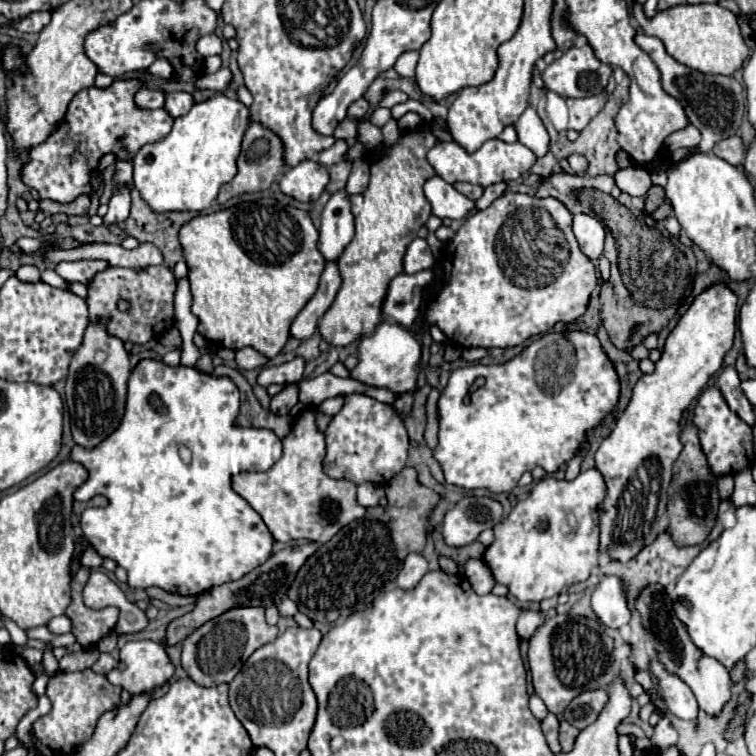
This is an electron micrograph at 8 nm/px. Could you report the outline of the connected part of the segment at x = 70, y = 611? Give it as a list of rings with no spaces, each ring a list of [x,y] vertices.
[[[81,567],[71,581],[71,605],[67,607],[65,615],[73,623],[73,635],[77,643],[85,649],[97,647],[97,643],[107,637],[119,617],[117,607],[103,607],[103,609],[89,609],[83,603],[83,587],[89,579],[89,569]]]

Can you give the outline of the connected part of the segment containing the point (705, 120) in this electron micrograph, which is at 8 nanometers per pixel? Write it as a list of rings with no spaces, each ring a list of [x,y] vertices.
[[[645,33],[635,35],[635,43],[655,61],[655,65],[661,71],[661,81],[663,87],[669,95],[681,101],[685,107],[685,113],[689,115],[689,123],[693,123],[701,131],[701,143],[695,149],[687,149],[683,155],[685,159],[691,157],[693,153],[711,153],[713,145],[721,139],[727,139],[731,135],[739,135],[739,127],[745,115],[745,89],[739,85],[733,77],[723,77],[723,75],[705,75],[699,71],[693,71],[681,63],[677,63],[667,51],[665,45],[657,37],[649,37]]]

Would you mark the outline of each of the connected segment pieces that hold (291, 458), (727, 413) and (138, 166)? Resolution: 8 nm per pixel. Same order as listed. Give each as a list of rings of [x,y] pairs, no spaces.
[[[305,407],[293,421],[291,433],[283,439],[283,455],[269,471],[243,471],[233,475],[231,483],[233,489],[263,517],[265,525],[273,533],[275,541],[293,541],[293,539],[307,539],[315,543],[327,543],[333,535],[337,535],[345,525],[365,515],[365,507],[357,503],[357,485],[349,479],[331,479],[323,471],[325,459],[325,435],[317,429],[315,423],[315,409]]]
[[[707,387],[697,401],[695,407],[695,417],[693,417],[695,427],[699,429],[699,439],[701,447],[709,459],[711,471],[721,477],[721,475],[735,475],[737,471],[751,467],[753,465],[753,433],[751,427],[741,421],[725,403],[721,391],[717,387]]]
[[[223,93],[213,95],[207,101],[193,105],[193,109],[177,117],[173,121],[171,133],[157,141],[143,145],[139,153],[133,157],[133,183],[141,195],[141,199],[151,207],[153,213],[169,213],[169,211],[205,211],[215,201],[223,183],[233,179],[237,173],[237,151],[241,151],[241,135],[249,127],[247,123],[249,111],[241,101],[229,99]]]

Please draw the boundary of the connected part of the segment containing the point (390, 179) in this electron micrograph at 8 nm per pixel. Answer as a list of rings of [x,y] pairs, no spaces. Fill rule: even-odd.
[[[427,129],[403,133],[397,145],[387,147],[381,155],[373,157],[367,191],[351,195],[355,237],[339,257],[343,285],[337,299],[319,321],[319,333],[329,345],[347,347],[359,337],[371,335],[381,323],[387,287],[393,277],[403,273],[405,249],[431,215],[431,207],[421,187],[425,179],[435,175],[433,167],[427,163],[427,151],[433,143],[437,143],[437,137]]]

